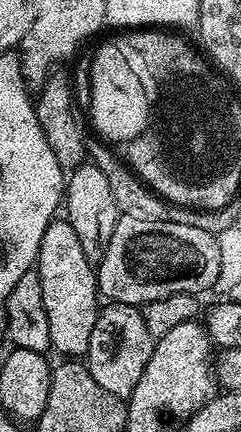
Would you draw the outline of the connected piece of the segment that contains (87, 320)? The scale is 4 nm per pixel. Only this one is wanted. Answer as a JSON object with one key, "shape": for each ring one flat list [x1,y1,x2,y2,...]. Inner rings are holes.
{"shape":[[55,217,44,229,44,238,40,240,36,270,40,277,40,293,44,293,44,313,48,313,48,333,50,346,62,357,82,357,88,349,88,341,92,341,92,328,96,326,96,317,100,310,100,292,95,264,84,257,84,248,76,237,76,229,67,223,65,218]]}

